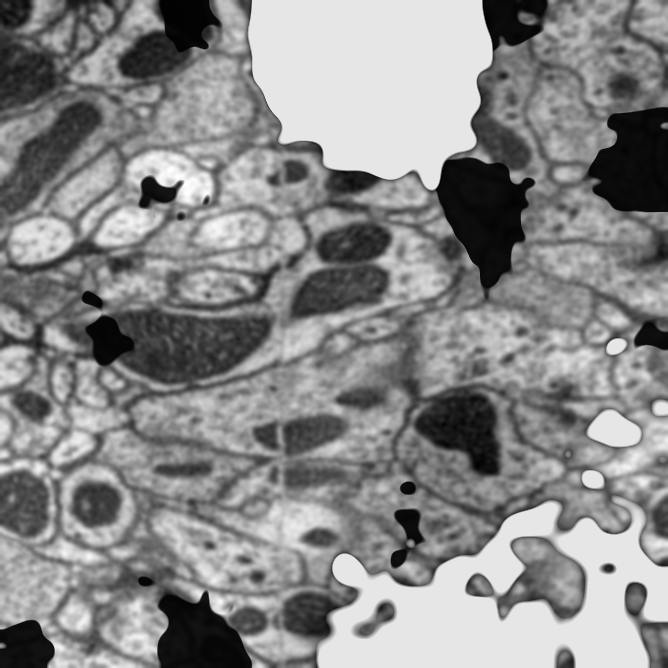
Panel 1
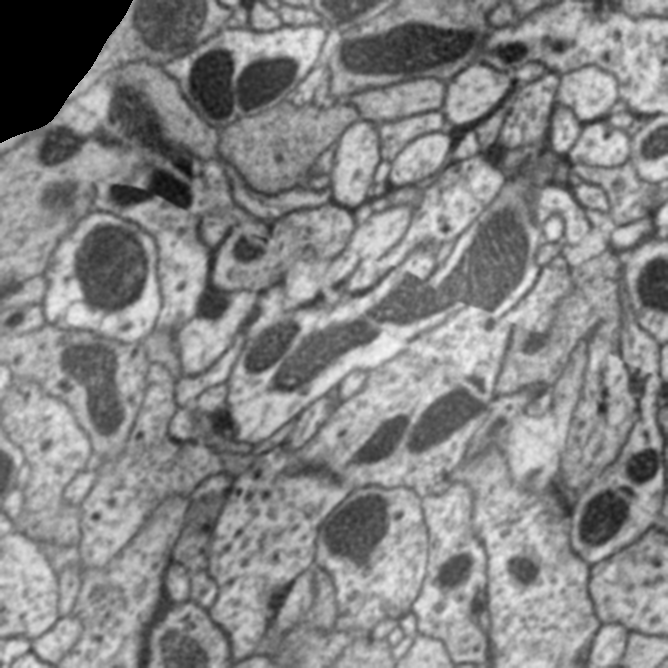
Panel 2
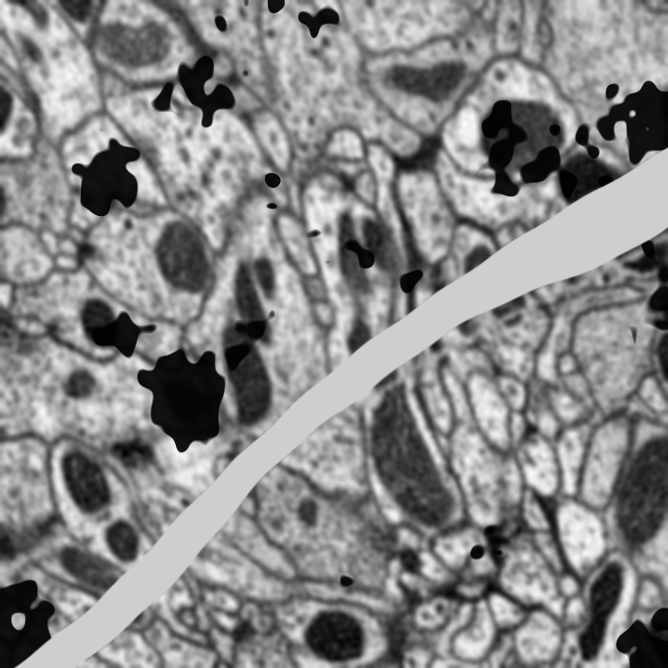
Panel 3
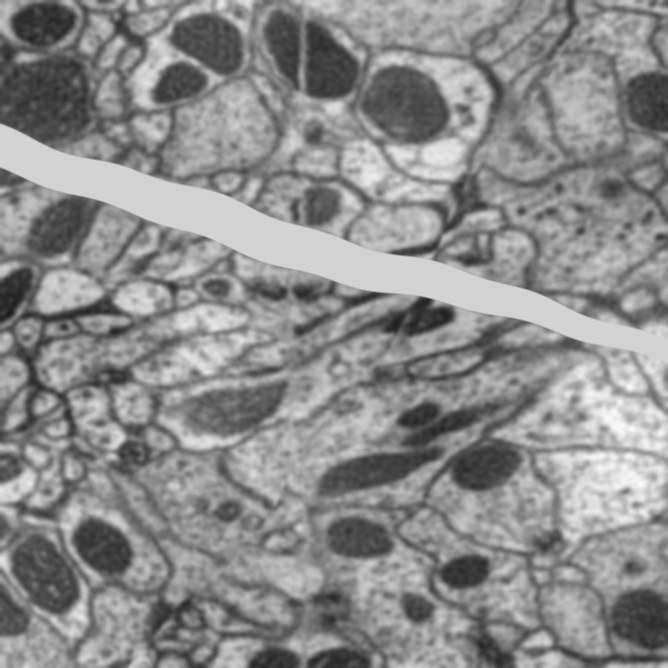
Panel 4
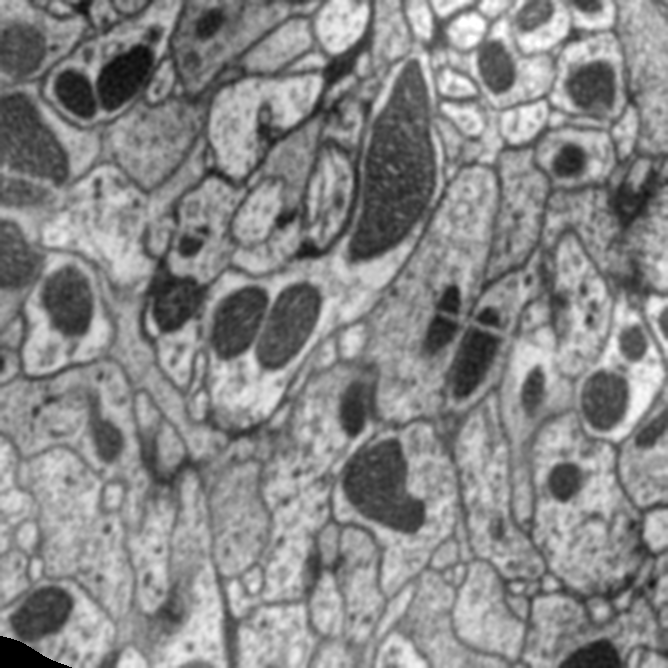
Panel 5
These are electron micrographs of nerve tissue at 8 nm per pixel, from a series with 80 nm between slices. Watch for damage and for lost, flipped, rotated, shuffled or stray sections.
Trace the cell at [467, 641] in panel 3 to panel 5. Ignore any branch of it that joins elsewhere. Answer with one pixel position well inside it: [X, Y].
[467, 30]

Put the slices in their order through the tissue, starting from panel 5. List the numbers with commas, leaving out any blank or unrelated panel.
5, 1, 2, 3, 4

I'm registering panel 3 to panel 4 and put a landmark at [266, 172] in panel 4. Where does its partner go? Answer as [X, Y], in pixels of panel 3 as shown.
[560, 328]

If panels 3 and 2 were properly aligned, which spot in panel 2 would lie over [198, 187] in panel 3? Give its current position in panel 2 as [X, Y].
[285, 542]

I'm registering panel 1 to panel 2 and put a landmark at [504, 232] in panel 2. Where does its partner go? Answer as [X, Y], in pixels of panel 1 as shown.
[142, 338]

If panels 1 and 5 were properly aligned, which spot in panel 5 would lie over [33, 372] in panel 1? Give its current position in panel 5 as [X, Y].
[463, 60]

